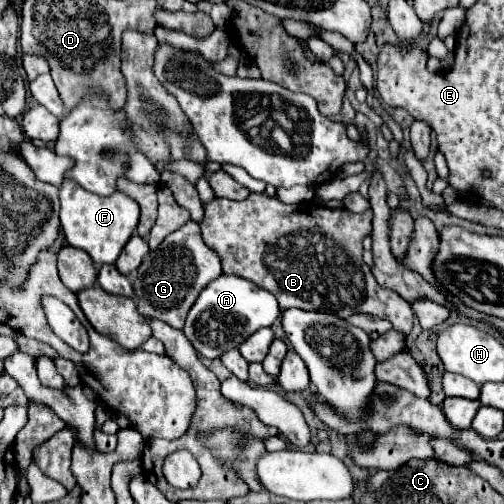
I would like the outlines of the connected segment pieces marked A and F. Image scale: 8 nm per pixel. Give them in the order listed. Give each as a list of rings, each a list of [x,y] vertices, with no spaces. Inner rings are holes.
[[[221,275],[201,291],[199,299],[195,301],[195,305],[187,315],[183,333],[187,335],[187,339],[201,357],[217,359],[225,351],[239,347],[257,329],[271,327],[277,317],[279,317],[277,299],[273,299],[269,291],[259,289],[255,283],[249,283],[247,279],[235,275]]]
[[[65,179],[61,189],[61,227],[69,245],[85,249],[95,263],[115,263],[121,249],[135,233],[139,221],[139,207],[137,201],[129,199],[125,193],[115,191],[113,195],[101,197],[85,191],[71,179]]]

